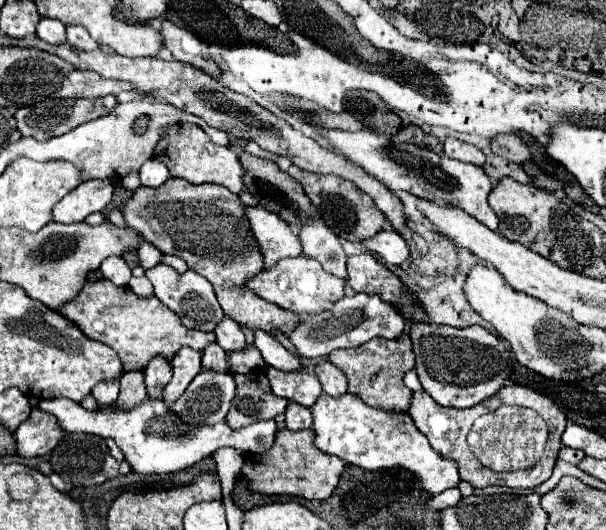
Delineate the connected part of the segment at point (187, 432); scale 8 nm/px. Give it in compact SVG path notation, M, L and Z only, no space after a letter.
M63 397L40 400L38 406L56 416L63 429L69 433L95 434L113 438L121 448L121 452L125 454L125 460L139 474L177 472L193 466L195 462L203 460L205 456L213 454L223 446L241 448L243 452L265 452L273 444L277 432L275 420L261 420L241 430L231 430L225 422L219 422L215 426L193 428L183 424L169 408L165 408L161 400L151 400L151 398L147 398L141 406L133 410L117 410L115 406L113 408L109 406L101 410L87 411L79 403Z

